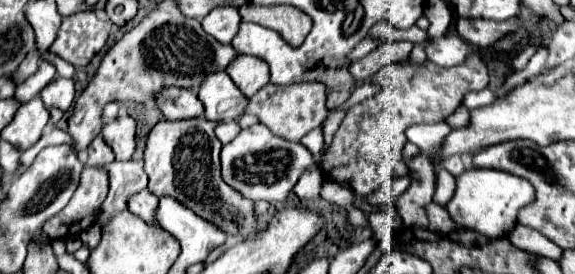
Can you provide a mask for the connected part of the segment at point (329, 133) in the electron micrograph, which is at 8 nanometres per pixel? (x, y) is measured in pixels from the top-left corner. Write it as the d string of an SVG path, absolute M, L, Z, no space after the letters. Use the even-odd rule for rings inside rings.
M331 111L331 113L327 115L327 121L325 121L325 145L323 145L321 155L323 155L323 153L325 153L325 149L331 145L333 133L335 133L335 129L339 127L339 121L341 121L341 117L343 117L343 115L345 115L343 111Z

